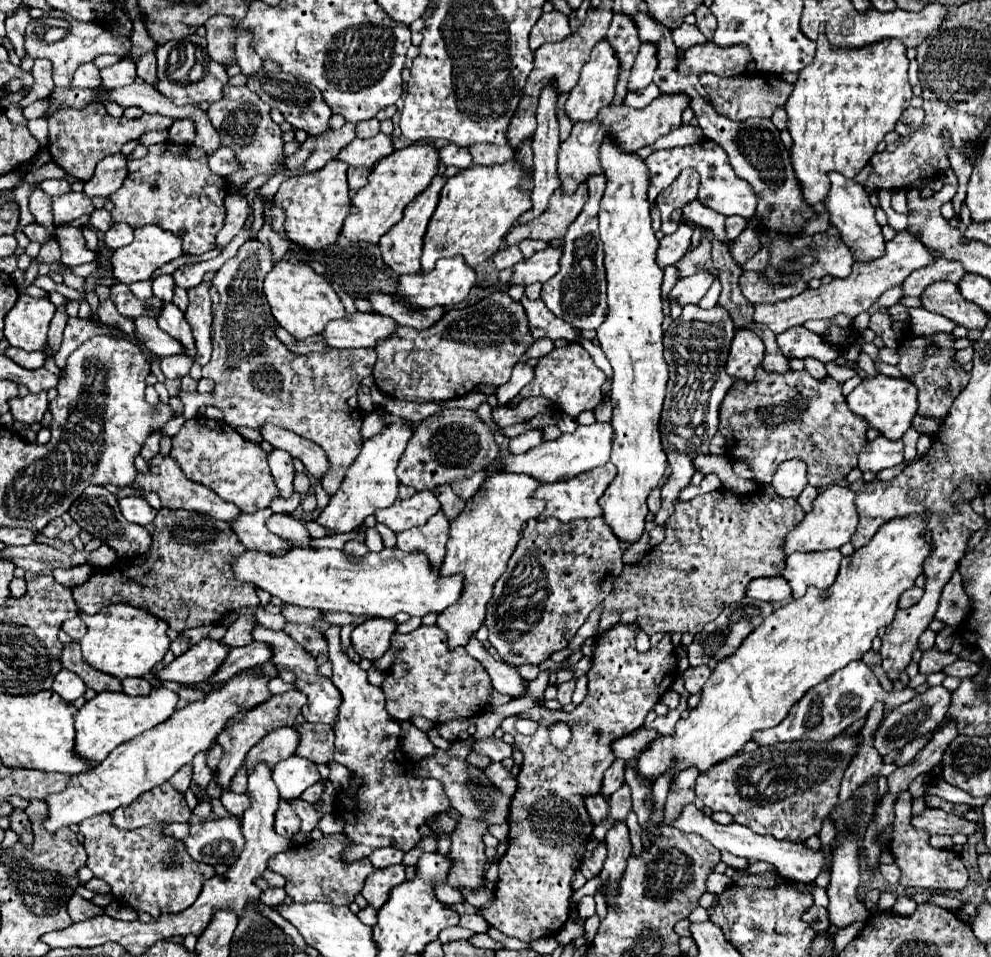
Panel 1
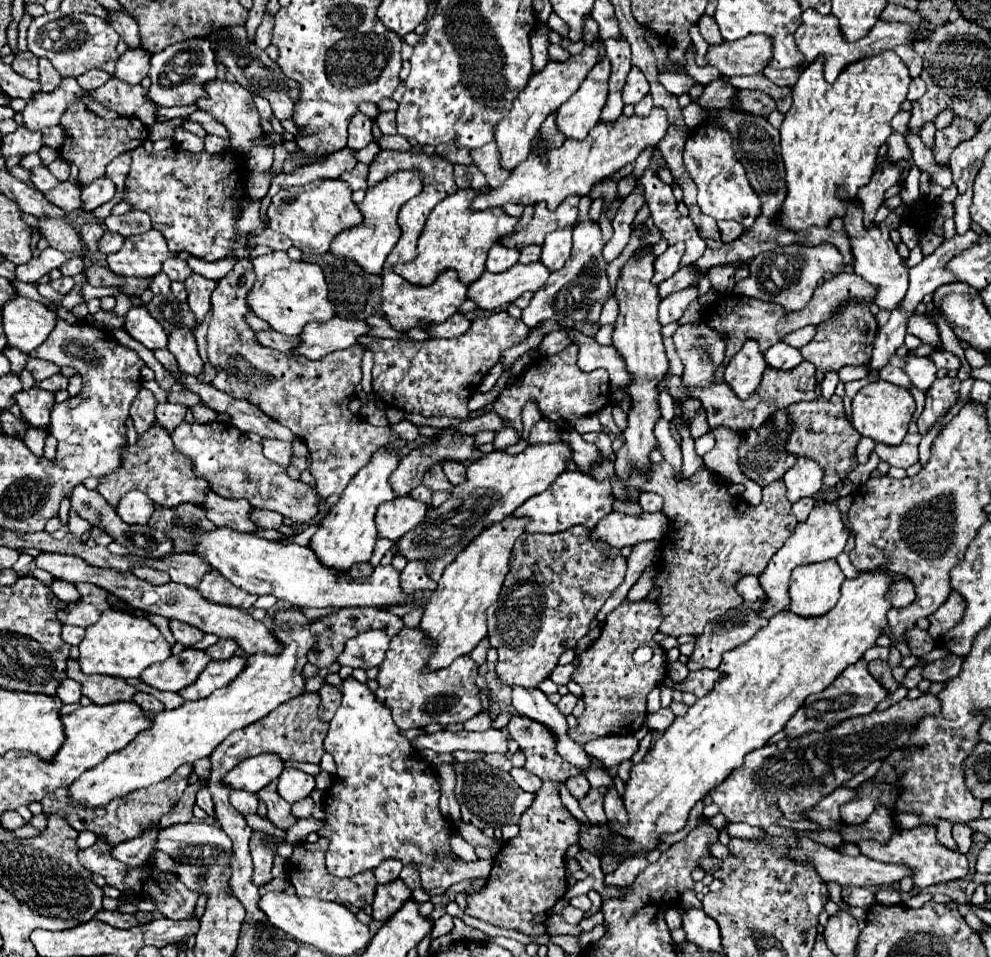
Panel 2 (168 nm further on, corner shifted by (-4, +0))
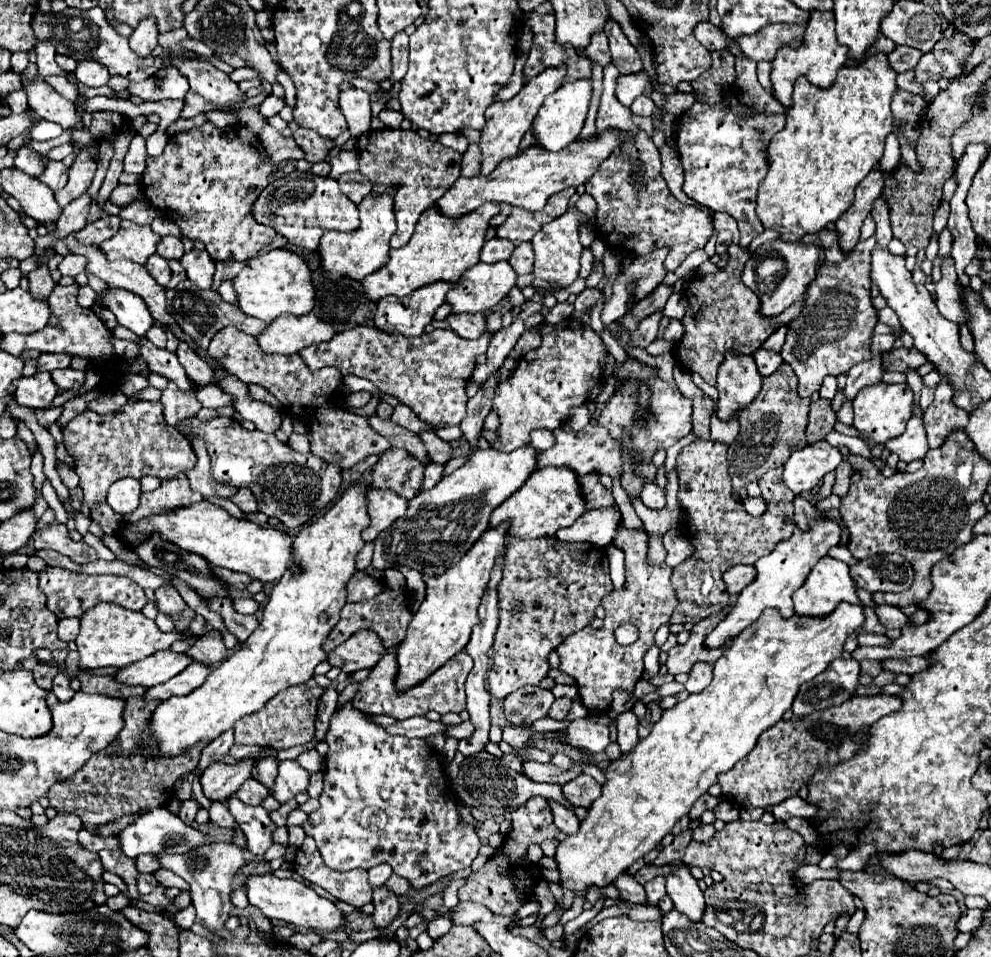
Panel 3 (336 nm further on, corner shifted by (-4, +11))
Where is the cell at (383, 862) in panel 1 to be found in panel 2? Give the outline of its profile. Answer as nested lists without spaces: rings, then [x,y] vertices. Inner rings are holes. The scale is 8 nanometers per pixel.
[[[384,859],[384,861],[374,869],[376,881],[378,881],[378,883],[394,881],[394,879],[400,875],[400,869],[402,869],[402,863],[400,863],[398,859]]]

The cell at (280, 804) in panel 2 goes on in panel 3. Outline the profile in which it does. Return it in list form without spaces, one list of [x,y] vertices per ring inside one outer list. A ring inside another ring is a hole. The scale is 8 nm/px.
[[[258,758],[258,760],[254,760],[252,778],[262,782],[264,786],[268,786],[270,790],[274,786],[276,774],[278,774],[278,760],[276,758]]]

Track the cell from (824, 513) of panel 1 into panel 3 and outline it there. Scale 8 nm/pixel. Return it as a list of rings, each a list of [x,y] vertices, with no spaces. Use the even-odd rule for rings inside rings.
[[[814,520],[810,532],[794,530],[790,540],[780,542],[768,556],[762,556],[754,568],[756,568],[756,578],[752,584],[748,584],[740,594],[736,604],[730,608],[726,618],[706,636],[704,646],[706,648],[722,648],[728,640],[736,638],[742,630],[746,630],[752,622],[756,622],[762,614],[764,608],[776,608],[780,610],[782,618],[792,618],[794,616],[794,606],[792,606],[792,594],[806,582],[812,566],[828,554],[832,546],[840,542],[840,526],[832,520]]]

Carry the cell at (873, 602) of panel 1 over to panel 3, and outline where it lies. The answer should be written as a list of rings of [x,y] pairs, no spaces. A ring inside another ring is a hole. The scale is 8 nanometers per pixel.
[[[842,602],[828,618],[780,618],[778,610],[768,608],[762,612],[762,618],[752,624],[752,630],[744,630],[740,638],[734,638],[734,642],[724,648],[724,654],[714,664],[714,680],[710,686],[700,694],[690,694],[674,708],[664,710],[662,718],[652,726],[652,732],[640,740],[632,752],[622,754],[606,768],[602,796],[592,802],[588,814],[580,820],[580,830],[566,836],[554,854],[560,872],[560,886],[564,890],[560,900],[562,908],[570,910],[574,898],[586,896],[592,886],[604,888],[612,884],[638,858],[654,850],[674,828],[674,824],[690,812],[692,804],[706,794],[712,784],[716,784],[718,774],[732,770],[738,760],[748,756],[756,746],[758,736],[784,716],[784,712],[792,706],[800,684],[816,678],[832,660],[842,656],[846,638],[862,624],[862,606],[852,606],[848,602]]]

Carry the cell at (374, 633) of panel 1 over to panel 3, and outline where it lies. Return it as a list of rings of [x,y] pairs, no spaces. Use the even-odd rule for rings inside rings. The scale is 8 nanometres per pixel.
[[[370,630],[352,634],[340,648],[328,654],[330,666],[340,668],[346,674],[352,674],[362,668],[374,668],[376,662],[386,654],[384,646],[380,646],[380,638]]]

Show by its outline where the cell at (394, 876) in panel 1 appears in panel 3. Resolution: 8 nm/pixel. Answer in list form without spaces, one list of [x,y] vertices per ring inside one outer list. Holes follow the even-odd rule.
[[[386,888],[374,890],[374,914],[372,914],[372,922],[376,928],[388,928],[392,924],[392,920],[396,918],[400,904],[398,904],[398,896],[394,896],[392,892],[388,892]]]

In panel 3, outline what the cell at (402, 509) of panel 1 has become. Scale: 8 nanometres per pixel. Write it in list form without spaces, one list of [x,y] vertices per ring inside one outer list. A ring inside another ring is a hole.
[[[368,490],[368,516],[370,526],[362,532],[364,542],[372,542],[380,532],[384,532],[392,522],[396,522],[400,516],[406,514],[408,500],[400,498],[398,494],[392,494],[390,490]]]

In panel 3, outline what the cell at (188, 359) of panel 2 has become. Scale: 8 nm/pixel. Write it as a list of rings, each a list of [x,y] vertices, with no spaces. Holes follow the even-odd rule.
[[[186,342],[178,344],[178,360],[188,374],[188,380],[196,388],[214,382],[214,374],[212,374],[212,370],[208,370],[208,364],[204,360],[200,360],[200,356],[192,354],[192,348]]]

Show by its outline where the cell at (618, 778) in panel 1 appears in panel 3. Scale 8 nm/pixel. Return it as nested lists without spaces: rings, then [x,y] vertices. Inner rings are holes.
[[[582,774],[580,778],[574,778],[572,782],[564,784],[562,794],[564,800],[574,808],[588,808],[602,794],[602,786],[592,776]]]

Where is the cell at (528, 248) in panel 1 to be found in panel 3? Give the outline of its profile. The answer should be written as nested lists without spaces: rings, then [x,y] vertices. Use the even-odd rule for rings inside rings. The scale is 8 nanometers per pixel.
[[[524,242],[524,244],[516,246],[516,250],[512,252],[508,264],[514,268],[514,272],[518,276],[530,274],[532,272],[532,244],[530,242]]]

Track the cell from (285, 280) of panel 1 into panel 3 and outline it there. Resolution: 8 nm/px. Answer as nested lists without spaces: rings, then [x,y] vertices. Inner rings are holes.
[[[276,248],[248,260],[244,270],[234,276],[232,284],[238,296],[238,308],[244,314],[266,324],[280,314],[304,316],[314,308],[314,286],[310,282],[310,268],[300,256],[284,248]]]

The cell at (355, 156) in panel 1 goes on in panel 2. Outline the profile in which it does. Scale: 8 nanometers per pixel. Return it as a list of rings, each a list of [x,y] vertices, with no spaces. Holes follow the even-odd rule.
[[[344,147],[344,149],[340,149],[340,151],[334,151],[334,153],[328,157],[328,161],[324,161],[324,163],[314,163],[314,165],[308,167],[308,169],[310,169],[310,177],[312,177],[312,179],[324,179],[324,177],[336,179],[336,177],[340,177],[344,171],[350,171],[350,169],[358,163],[358,159],[354,159],[354,155],[356,155],[356,151],[350,149],[350,147]]]

